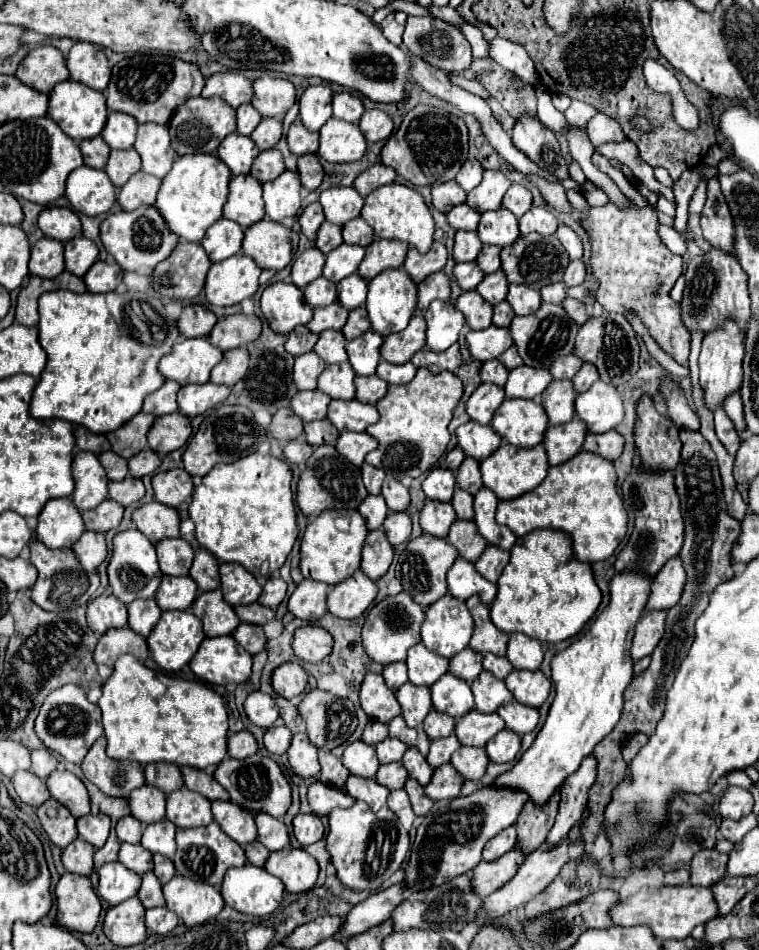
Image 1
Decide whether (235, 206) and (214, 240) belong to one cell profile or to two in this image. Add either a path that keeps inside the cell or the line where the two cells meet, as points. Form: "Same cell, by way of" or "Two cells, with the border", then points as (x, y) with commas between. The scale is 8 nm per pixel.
Two cells, with the border (222, 217), (237, 222), (243, 228), (244, 231)

